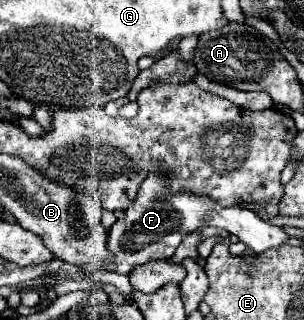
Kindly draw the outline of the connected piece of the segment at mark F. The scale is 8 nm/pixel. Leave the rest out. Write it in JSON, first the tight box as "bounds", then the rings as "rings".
{"bounds":[108,172,288,274],"rings":[[[150,172],[140,184],[134,202],[124,210],[124,214],[116,220],[116,224],[110,230],[108,250],[112,250],[112,256],[114,256],[112,272],[128,274],[134,266],[144,264],[148,260],[170,258],[186,234],[204,226],[228,230],[232,236],[236,236],[256,254],[268,248],[282,246],[288,238],[282,228],[268,224],[266,220],[258,218],[252,210],[246,210],[240,206],[222,208],[214,204],[208,196],[198,196],[192,192],[172,192],[162,172]]]}

